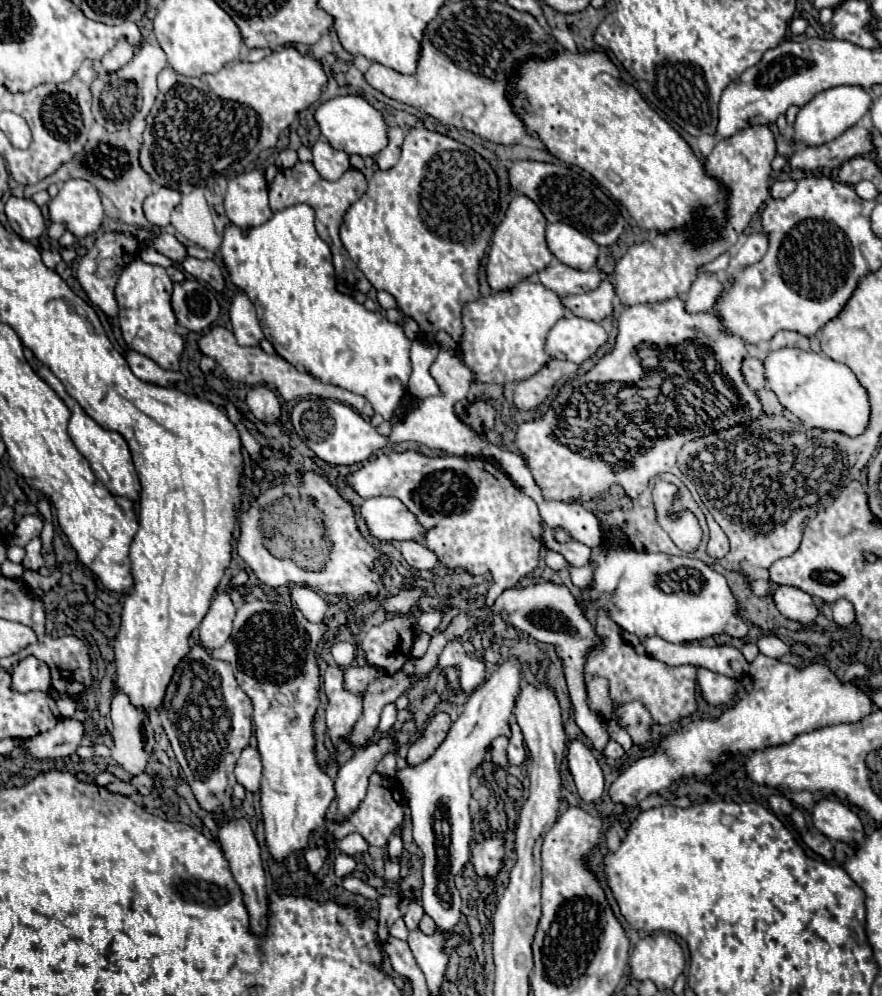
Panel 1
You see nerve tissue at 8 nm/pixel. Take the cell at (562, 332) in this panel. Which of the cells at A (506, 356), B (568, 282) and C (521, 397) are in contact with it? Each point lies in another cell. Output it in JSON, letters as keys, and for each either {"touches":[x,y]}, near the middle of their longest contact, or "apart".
{"A":{"touches":[547,335]},"B":"apart","C":{"touches":[564,360]}}

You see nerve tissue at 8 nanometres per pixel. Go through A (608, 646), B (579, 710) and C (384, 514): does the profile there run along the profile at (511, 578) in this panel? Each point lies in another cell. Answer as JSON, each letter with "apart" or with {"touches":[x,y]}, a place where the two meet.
{"A":"apart","B":{"touches":[498,595]},"C":{"touches":[404,505]}}

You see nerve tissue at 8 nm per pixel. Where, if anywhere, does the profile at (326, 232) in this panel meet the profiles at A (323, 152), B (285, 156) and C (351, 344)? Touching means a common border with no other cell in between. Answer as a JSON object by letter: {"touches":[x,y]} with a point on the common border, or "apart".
{"A":{"touches":[328,179]},"B":{"touches":[288,167]},"C":{"touches":[316,231]}}

